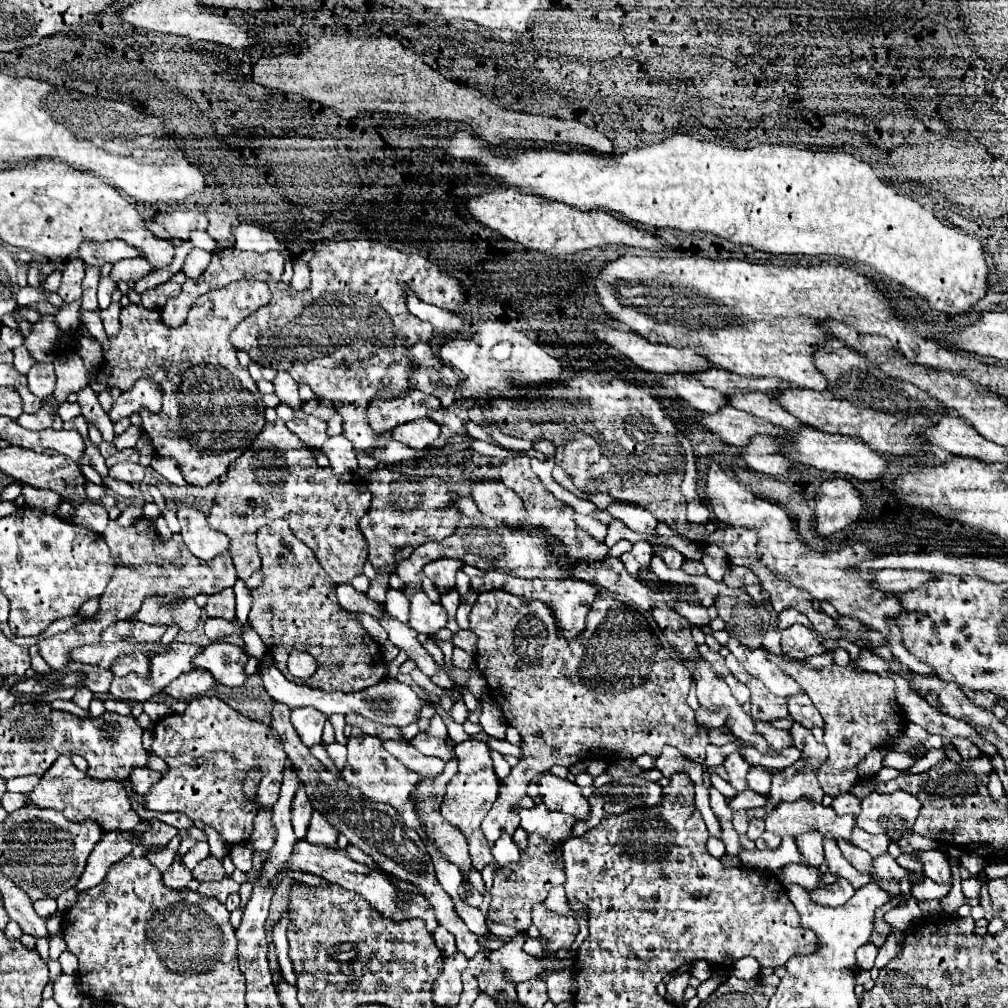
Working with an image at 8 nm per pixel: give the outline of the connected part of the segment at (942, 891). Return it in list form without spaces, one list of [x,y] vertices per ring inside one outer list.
[[[925,878],[919,884],[913,884],[913,898],[917,902],[925,902],[925,900],[933,900],[943,898],[951,889],[952,884],[941,885],[935,884],[931,878]]]

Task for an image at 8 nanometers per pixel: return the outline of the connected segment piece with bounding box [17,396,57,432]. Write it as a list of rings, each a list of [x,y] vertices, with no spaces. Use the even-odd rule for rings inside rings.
[[[49,396],[47,400],[43,400],[43,406],[37,414],[21,414],[17,418],[17,424],[31,430],[31,432],[41,432],[41,430],[47,430],[51,428],[51,422],[53,422],[53,412],[57,410],[55,402],[53,402],[53,396]]]

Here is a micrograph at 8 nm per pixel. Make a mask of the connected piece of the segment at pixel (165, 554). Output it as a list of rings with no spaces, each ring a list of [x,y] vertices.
[[[145,518],[135,520],[127,528],[111,520],[103,532],[103,538],[111,548],[111,556],[117,558],[115,576],[107,584],[107,590],[101,596],[101,604],[95,616],[85,618],[81,626],[55,635],[65,646],[69,646],[70,650],[83,644],[99,642],[101,632],[119,620],[133,620],[135,614],[141,610],[145,598],[157,596],[163,598],[167,604],[173,604],[195,598],[197,594],[217,594],[227,586],[235,586],[237,582],[235,566],[231,562],[229,552],[219,554],[209,562],[199,560],[187,550],[179,534],[173,534],[169,540],[165,540],[155,530],[155,524]]]

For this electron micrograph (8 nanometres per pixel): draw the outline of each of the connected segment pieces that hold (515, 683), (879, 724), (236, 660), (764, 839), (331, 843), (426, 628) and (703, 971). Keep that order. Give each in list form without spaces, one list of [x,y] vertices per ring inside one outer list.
[[[493,590],[493,592],[481,592],[471,608],[471,614],[469,614],[469,622],[471,622],[471,632],[475,632],[479,636],[479,642],[477,642],[477,656],[475,656],[475,662],[477,662],[477,668],[481,670],[481,674],[485,676],[489,688],[491,688],[491,696],[497,700],[505,720],[509,726],[515,726],[523,738],[523,744],[519,746],[521,748],[521,758],[519,758],[519,764],[515,768],[511,768],[511,774],[507,778],[501,780],[501,788],[499,788],[499,796],[493,804],[493,808],[489,810],[487,818],[483,820],[481,828],[483,828],[483,834],[487,836],[489,844],[493,846],[499,836],[503,832],[507,834],[513,834],[519,826],[519,818],[515,812],[511,812],[509,806],[521,806],[521,808],[533,808],[533,798],[527,796],[527,786],[531,784],[531,780],[537,776],[537,774],[545,774],[549,772],[551,766],[555,764],[561,764],[561,766],[573,766],[581,760],[603,760],[603,762],[611,762],[611,760],[623,760],[623,758],[617,758],[619,754],[625,754],[625,758],[629,760],[635,760],[637,756],[641,754],[649,754],[651,758],[659,758],[661,756],[661,750],[665,744],[671,744],[675,746],[687,760],[693,760],[697,764],[703,764],[705,762],[705,746],[709,744],[709,732],[703,730],[697,720],[695,720],[695,710],[687,704],[687,694],[689,694],[689,686],[691,686],[691,674],[689,670],[679,662],[679,660],[673,660],[661,646],[659,642],[659,636],[653,632],[653,630],[645,630],[645,624],[641,622],[641,612],[635,610],[635,608],[629,608],[627,604],[623,602],[617,602],[615,598],[611,598],[609,594],[599,594],[589,616],[587,616],[587,630],[575,638],[573,642],[567,642],[559,630],[555,628],[555,618],[549,610],[547,604],[541,604],[539,600],[531,600],[531,602],[525,602],[521,604],[521,600],[517,596],[511,596],[507,592],[501,592],[501,590]]]
[[[767,652],[767,657],[797,680],[797,684],[809,694],[813,706],[821,712],[825,722],[825,746],[829,750],[827,762],[821,766],[817,778],[825,794],[839,796],[849,792],[851,786],[857,784],[857,764],[865,758],[865,754],[873,748],[881,748],[897,738],[907,724],[907,718],[901,706],[895,700],[895,682],[891,678],[881,678],[873,672],[855,672],[853,666],[837,666],[831,664],[821,672],[813,668],[805,668],[799,662],[785,662],[781,656]]]
[[[213,642],[203,646],[201,654],[193,656],[193,664],[197,668],[209,670],[215,680],[223,686],[243,686],[247,680],[245,674],[245,664],[247,664],[247,654],[237,648],[235,644],[227,642]]]
[[[763,832],[763,834],[755,840],[755,844],[757,844],[757,848],[761,848],[761,850],[765,850],[765,848],[775,850],[775,848],[781,846],[781,836],[775,836],[775,834],[771,834],[771,832]]]
[[[313,812],[311,818],[311,828],[307,832],[307,840],[315,846],[325,846],[325,848],[337,848],[337,832],[335,828],[323,818],[321,812]]]
[[[415,592],[411,596],[411,612],[407,626],[419,634],[433,634],[443,628],[447,622],[447,614],[441,604],[433,604],[425,592]]]
[[[697,960],[697,962],[691,964],[691,974],[703,982],[703,980],[709,978],[709,974],[711,974],[711,966],[709,966],[705,960]]]

